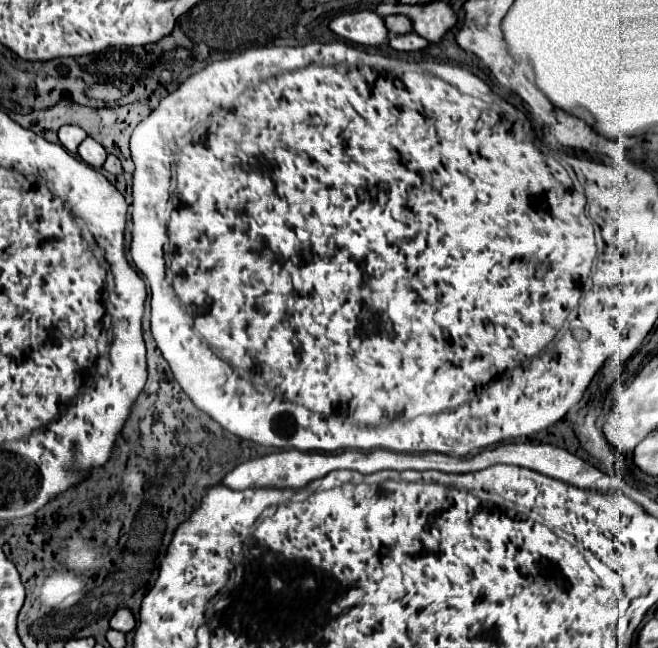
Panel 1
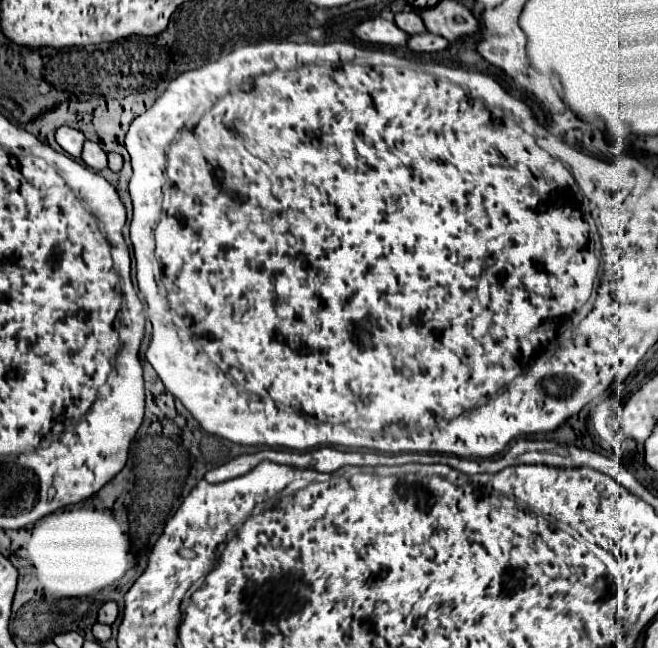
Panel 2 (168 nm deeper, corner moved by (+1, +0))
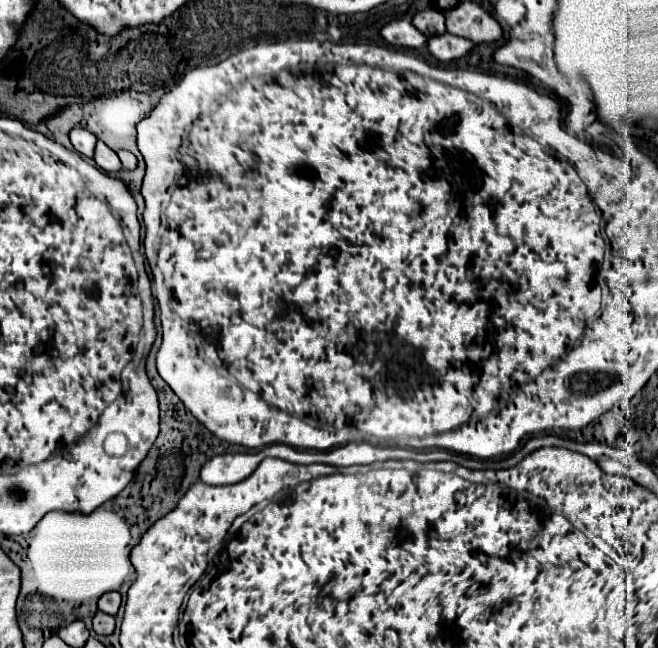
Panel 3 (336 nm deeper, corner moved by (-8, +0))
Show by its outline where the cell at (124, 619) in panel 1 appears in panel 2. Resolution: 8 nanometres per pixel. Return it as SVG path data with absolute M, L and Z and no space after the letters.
M106 601L100 609L98 609L98 621L100 623L106 623L106 625L112 625L118 617L118 605L114 601Z

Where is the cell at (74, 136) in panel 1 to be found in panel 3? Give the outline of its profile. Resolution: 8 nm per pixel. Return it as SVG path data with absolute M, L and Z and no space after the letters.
M75 127L75 129L71 129L69 139L71 139L71 145L75 147L77 153L81 153L85 157L93 157L93 149L97 143L97 137L93 133L89 133L83 127Z

